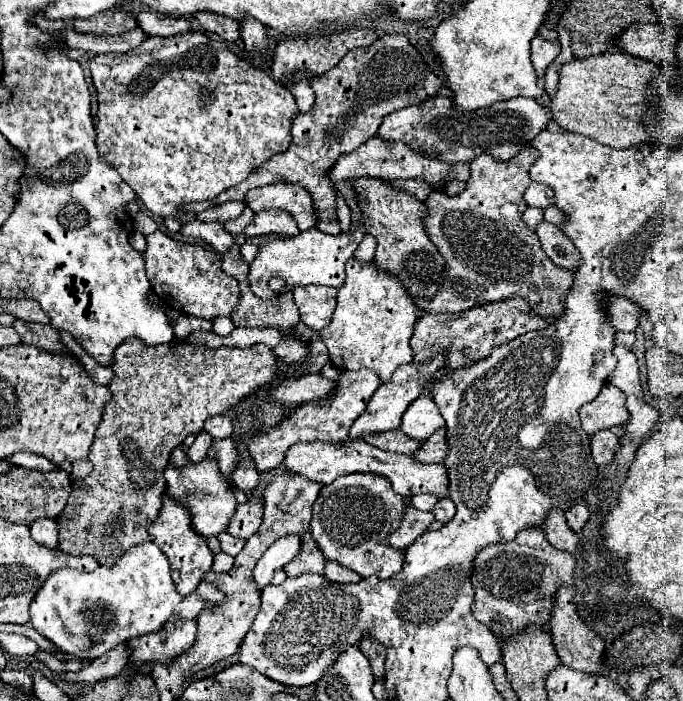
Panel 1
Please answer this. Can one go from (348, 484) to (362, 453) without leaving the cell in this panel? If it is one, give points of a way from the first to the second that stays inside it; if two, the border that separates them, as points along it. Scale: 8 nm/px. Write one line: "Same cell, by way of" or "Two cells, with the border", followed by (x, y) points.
Two cells, with the border (324, 486), (330, 485), (343, 475), (356, 472), (370, 472), (390, 479), (393, 489), (399, 495), (409, 499)

